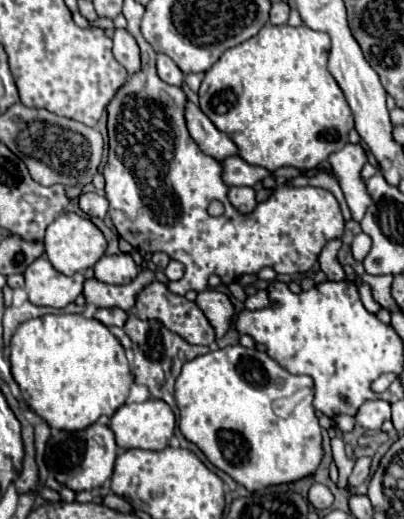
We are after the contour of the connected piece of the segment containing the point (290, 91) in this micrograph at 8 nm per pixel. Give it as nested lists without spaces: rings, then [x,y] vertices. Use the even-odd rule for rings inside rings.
[[[265,25],[249,41],[227,49],[215,65],[205,73],[199,87],[199,107],[213,121],[213,125],[231,135],[239,147],[239,157],[251,165],[275,171],[279,167],[313,169],[331,153],[347,145],[347,135],[353,129],[351,109],[339,93],[339,85],[327,71],[329,37],[305,25]]]

